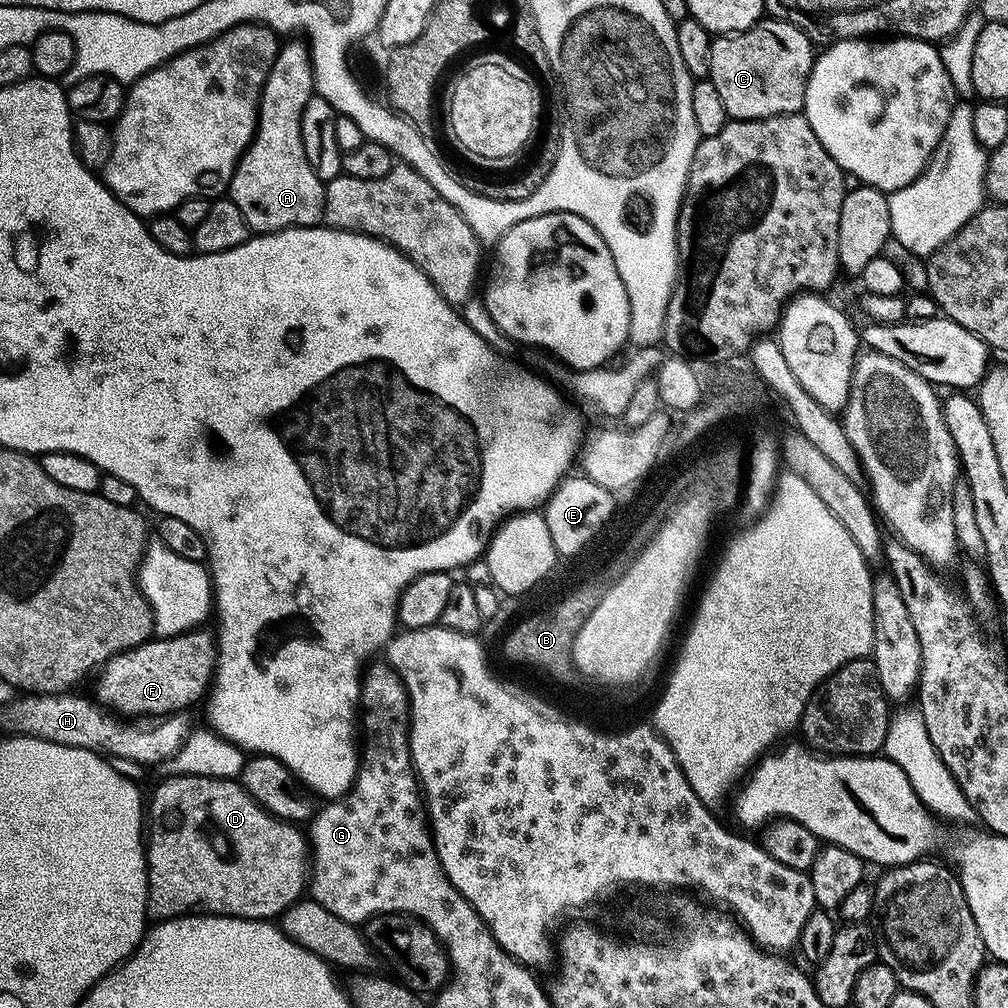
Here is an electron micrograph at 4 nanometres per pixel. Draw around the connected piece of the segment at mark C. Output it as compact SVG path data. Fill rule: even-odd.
M765 18L748 32L733 34L730 36L722 36L712 41L712 61L710 62L710 79L714 86L718 86L718 95L722 97L722 102L726 105L729 117L733 121L738 120L769 120L775 116L795 116L803 113L804 103L806 102L806 90L810 82L810 74L813 66L816 65L816 57L818 48L815 48L813 37L802 31L798 26L794 26L785 20L774 20Z

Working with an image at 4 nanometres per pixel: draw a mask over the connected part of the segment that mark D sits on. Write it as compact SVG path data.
M169 775L165 784L156 788L156 797L150 800L150 835L146 840L148 853L148 910L160 920L175 920L178 916L207 914L210 916L233 916L243 920L279 921L284 913L305 899L310 888L310 840L297 825L271 816L254 797L244 789L243 784L233 780L219 780L210 777Z

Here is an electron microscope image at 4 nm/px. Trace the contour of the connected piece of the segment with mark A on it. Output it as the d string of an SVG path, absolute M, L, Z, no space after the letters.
M285 43L281 47L260 98L260 125L256 128L256 137L232 175L230 199L242 210L242 218L246 218L253 233L319 228L324 224L326 184L314 174L314 166L310 166L302 142L302 114L318 92L312 64L314 57L307 43Z

